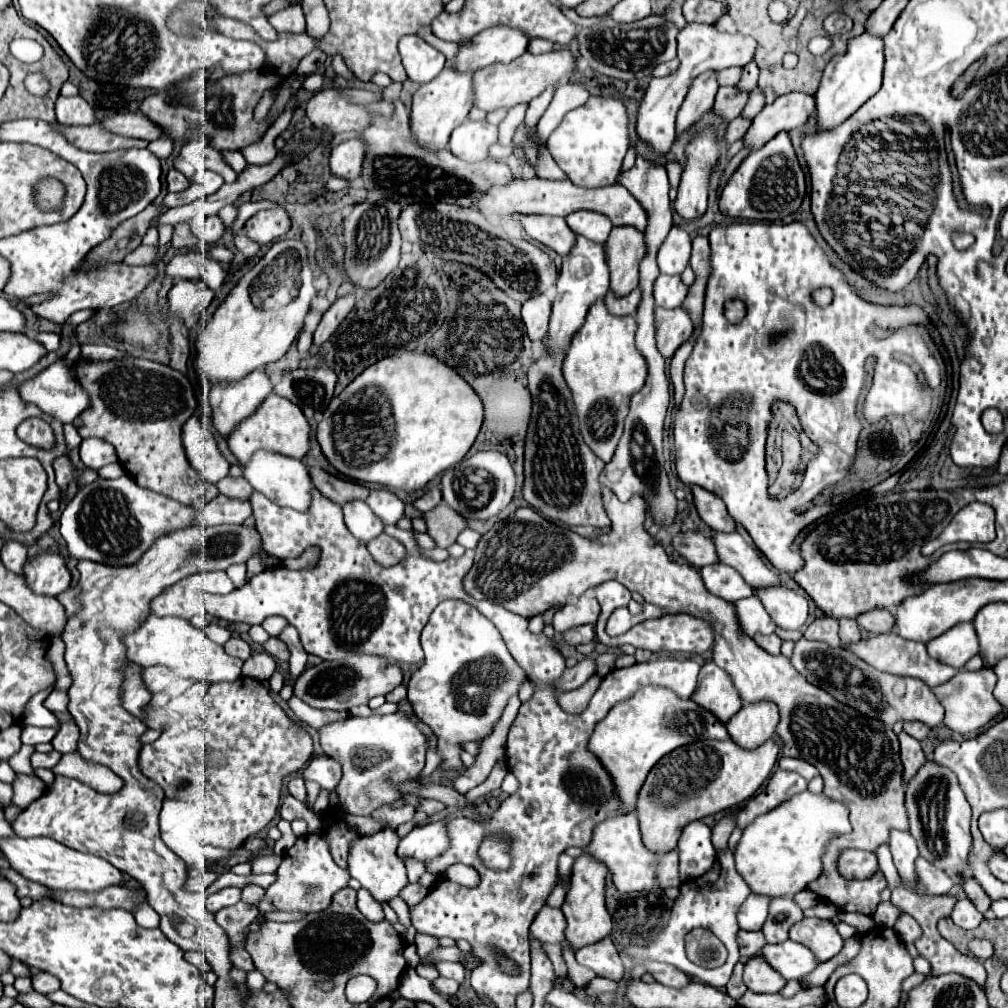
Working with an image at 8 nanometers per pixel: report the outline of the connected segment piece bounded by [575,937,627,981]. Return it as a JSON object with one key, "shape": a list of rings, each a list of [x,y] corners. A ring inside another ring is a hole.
{"shape":[[[605,937],[599,943],[593,943],[593,945],[587,945],[587,947],[577,950],[575,958],[581,965],[591,967],[601,977],[615,979],[615,981],[625,979],[625,973],[627,973],[625,963],[623,963],[615,943],[611,941],[611,937]]]}

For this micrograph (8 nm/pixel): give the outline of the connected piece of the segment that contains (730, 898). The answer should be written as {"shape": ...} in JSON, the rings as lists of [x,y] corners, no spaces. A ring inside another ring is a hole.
{"shape":[[[731,849],[719,851],[717,859],[715,859],[715,865],[711,867],[709,873],[705,873],[703,877],[699,877],[695,881],[685,881],[685,883],[679,885],[679,897],[673,901],[667,929],[659,935],[659,939],[655,943],[651,943],[649,947],[645,947],[645,949],[641,949],[641,947],[629,947],[629,949],[625,949],[627,957],[633,959],[635,965],[639,965],[645,959],[669,963],[669,965],[675,965],[677,969],[681,969],[681,971],[685,971],[685,973],[701,979],[707,985],[713,985],[713,987],[719,987],[719,989],[725,987],[727,981],[729,981],[729,977],[731,977],[731,971],[733,971],[735,963],[739,961],[739,949],[737,949],[737,931],[739,931],[737,911],[739,911],[739,905],[749,897],[749,893],[751,891],[747,889],[745,881],[735,871]],[[693,927],[705,927],[705,929],[713,931],[713,935],[717,935],[723,941],[723,945],[727,947],[729,955],[727,955],[727,961],[721,967],[717,967],[717,969],[705,969],[705,967],[699,967],[695,963],[689,963],[689,959],[685,957],[683,939],[685,939],[685,935]]]}

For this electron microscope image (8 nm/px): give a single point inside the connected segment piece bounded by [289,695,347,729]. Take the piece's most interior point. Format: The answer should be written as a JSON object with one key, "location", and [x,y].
{"location":[316,718]}

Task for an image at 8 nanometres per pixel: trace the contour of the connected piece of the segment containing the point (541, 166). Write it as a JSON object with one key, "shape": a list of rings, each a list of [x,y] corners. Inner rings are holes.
{"shape":[[[539,149],[539,161],[537,161],[537,167],[535,167],[537,175],[539,177],[555,177],[555,179],[563,179],[563,171],[559,169],[559,165],[553,161],[553,157],[549,157],[549,151],[547,149]]]}

